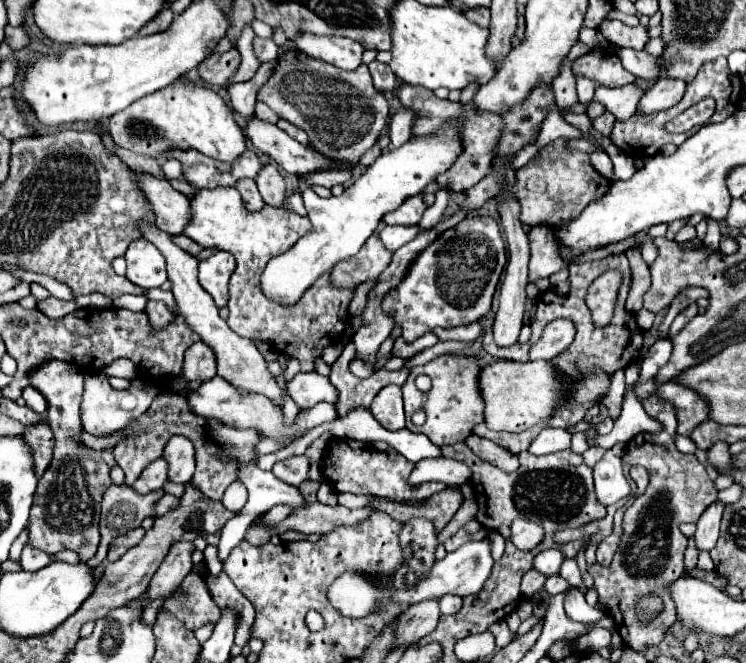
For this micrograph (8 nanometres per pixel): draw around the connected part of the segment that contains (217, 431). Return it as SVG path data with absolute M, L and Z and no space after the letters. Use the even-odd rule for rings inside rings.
M206 419L206 427L212 429L212 439L216 439L216 445L220 447L220 455L218 457L224 459L224 461L236 461L236 479L240 483L244 483L244 487L248 489L248 503L250 503L250 517L252 519L256 519L264 511L270 511L278 503L286 503L286 505L290 505L294 509L300 507L300 503L304 503L304 497L298 491L298 487L292 487L292 485L280 481L278 477L274 477L272 471L262 471L256 465L256 459L258 459L256 445L262 439L258 429L254 429L254 427L236 429L234 425L226 425L226 423L218 421L218 419Z

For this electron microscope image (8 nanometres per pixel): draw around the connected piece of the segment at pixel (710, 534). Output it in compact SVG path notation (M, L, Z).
M712 503L702 517L698 519L698 529L694 533L696 549L698 551L712 551L718 539L718 529L720 529L720 515L724 511L722 503Z

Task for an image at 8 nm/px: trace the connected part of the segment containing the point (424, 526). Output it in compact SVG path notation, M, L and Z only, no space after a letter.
M412 519L400 531L400 543L404 547L404 559L408 559L412 575L420 575L420 571L428 571L436 561L434 551L438 545L436 531L426 519Z

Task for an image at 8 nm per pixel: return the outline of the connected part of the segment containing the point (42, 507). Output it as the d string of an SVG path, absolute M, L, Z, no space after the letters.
M44 363L40 371L32 371L32 387L36 387L48 401L48 423L56 437L54 459L46 469L44 477L38 481L34 495L34 505L30 511L30 539L28 545L42 549L48 555L56 555L62 549L72 549L78 553L80 561L86 563L94 557L100 531L100 503L104 491L112 485L110 469L116 465L116 459L108 451L94 451L84 447L78 441L82 431L80 427L80 401L84 389L84 375L72 363Z

